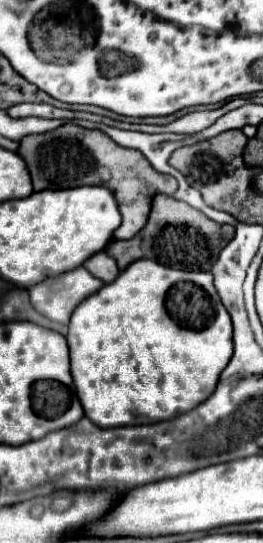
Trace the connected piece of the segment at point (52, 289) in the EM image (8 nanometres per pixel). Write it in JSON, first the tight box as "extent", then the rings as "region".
{"extent":[28,266,102,324],"region":[[[84,266],[58,278],[48,278],[28,290],[34,310],[52,322],[68,324],[74,308],[102,286],[102,280],[90,276]]]}

